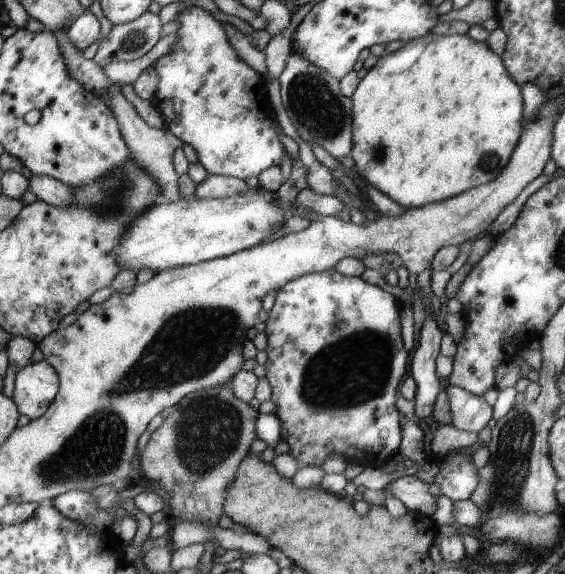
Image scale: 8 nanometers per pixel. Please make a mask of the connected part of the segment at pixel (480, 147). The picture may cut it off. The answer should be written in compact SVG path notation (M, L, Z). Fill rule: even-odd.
M432 35L408 41L402 48L386 56L381 56L376 65L360 79L357 90L350 97L352 107L352 150L349 156L354 159L354 170L360 178L372 184L401 204L405 209L437 203L468 191L469 188L489 183L497 178L509 164L522 134L522 95L521 86L513 79L501 56L498 56L484 41L479 43L467 35Z

